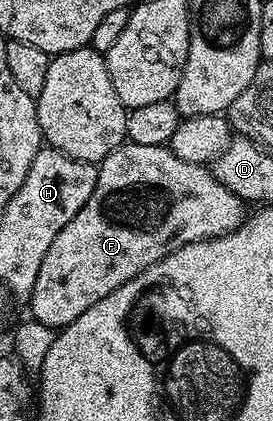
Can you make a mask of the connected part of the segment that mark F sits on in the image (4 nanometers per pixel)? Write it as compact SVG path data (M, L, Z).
M125 141L99 163L98 181L90 201L78 209L66 229L54 237L54 245L46 249L46 257L42 257L42 269L38 269L32 290L31 318L53 329L66 328L78 321L78 317L82 317L90 305L98 305L106 293L114 293L114 289L138 277L142 269L154 265L171 251L187 243L216 239L220 235L237 231L245 218L244 200L230 193L230 189L215 179L207 166L174 157L167 145L159 147Z

